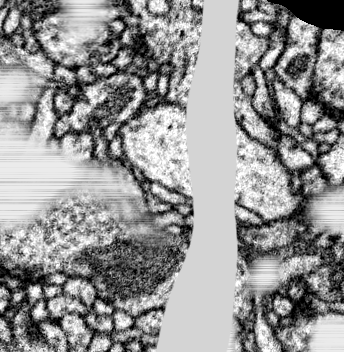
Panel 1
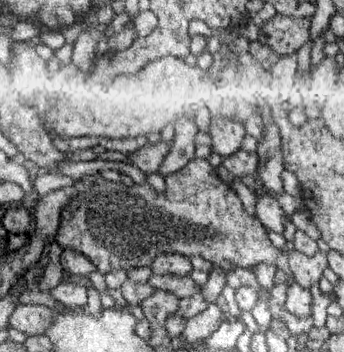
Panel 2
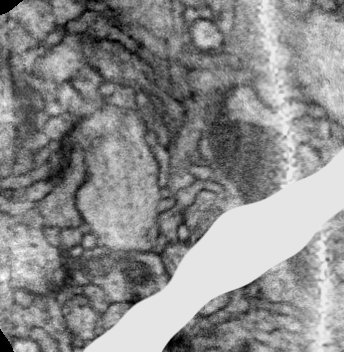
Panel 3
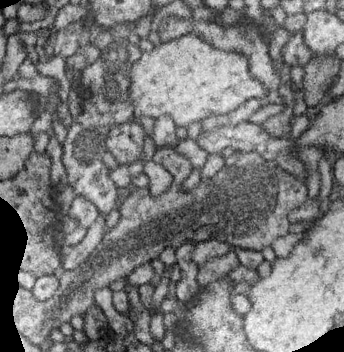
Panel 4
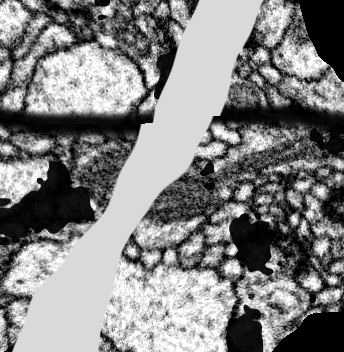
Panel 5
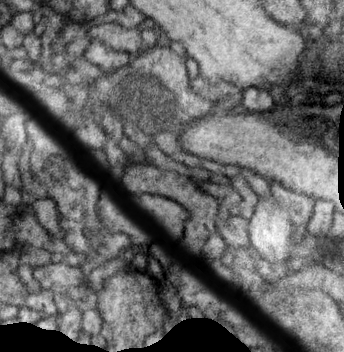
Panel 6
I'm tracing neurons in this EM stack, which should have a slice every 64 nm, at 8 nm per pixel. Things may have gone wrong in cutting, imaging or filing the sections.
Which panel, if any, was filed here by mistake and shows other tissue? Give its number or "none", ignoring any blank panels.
none

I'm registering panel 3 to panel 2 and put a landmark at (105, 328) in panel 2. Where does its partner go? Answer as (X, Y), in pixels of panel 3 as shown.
(335, 81)

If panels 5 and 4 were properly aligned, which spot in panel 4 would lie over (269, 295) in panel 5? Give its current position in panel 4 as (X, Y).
(221, 345)

